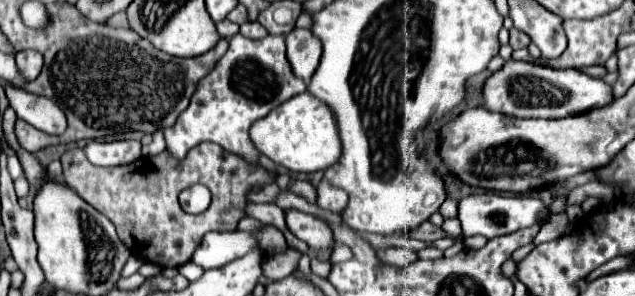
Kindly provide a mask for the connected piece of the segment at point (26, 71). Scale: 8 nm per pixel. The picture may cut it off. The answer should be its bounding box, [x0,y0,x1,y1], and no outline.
[16,51,42,81]

